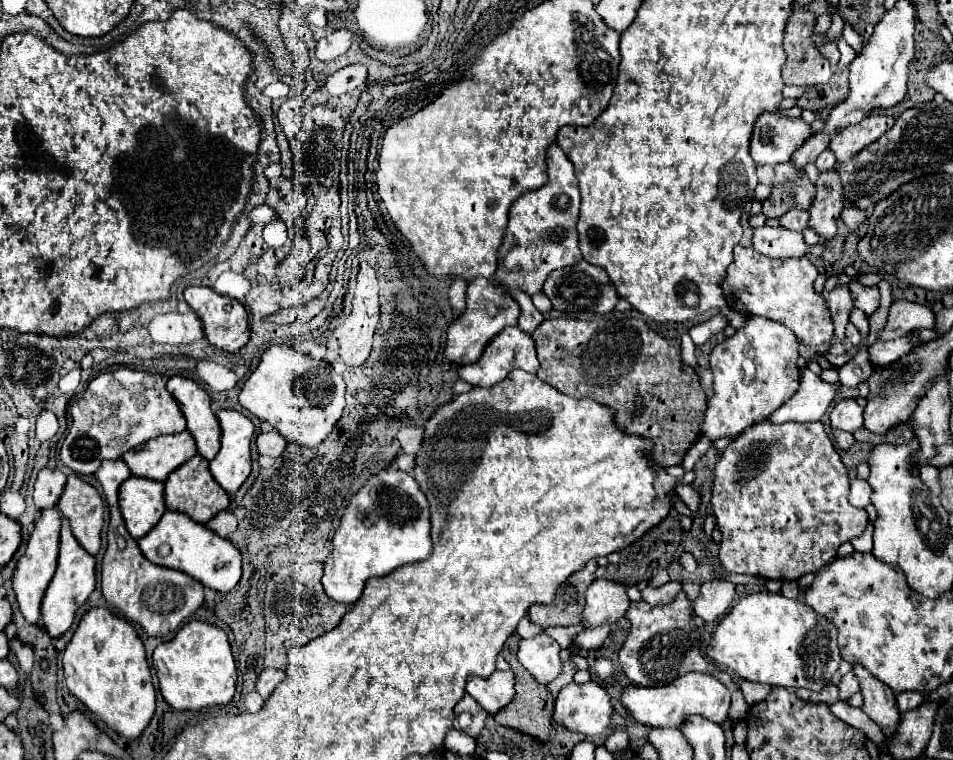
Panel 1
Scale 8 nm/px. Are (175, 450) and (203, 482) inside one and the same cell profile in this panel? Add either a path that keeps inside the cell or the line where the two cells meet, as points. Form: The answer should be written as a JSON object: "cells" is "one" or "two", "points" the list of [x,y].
{"cells":"two","points":[[164,483],[173,470],[188,462],[198,453]]}

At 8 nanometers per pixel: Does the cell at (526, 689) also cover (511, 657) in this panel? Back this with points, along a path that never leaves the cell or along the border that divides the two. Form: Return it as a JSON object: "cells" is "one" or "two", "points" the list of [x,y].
{"cells":"one","points":[[520,673]]}

